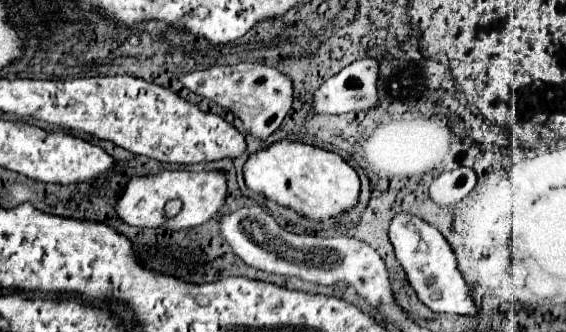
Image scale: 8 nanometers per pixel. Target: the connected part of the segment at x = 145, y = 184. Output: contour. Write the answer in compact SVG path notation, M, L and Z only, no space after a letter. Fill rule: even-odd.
M164 170L158 174L148 176L130 176L128 190L120 196L116 202L116 216L136 228L170 228L170 230L182 230L182 228L194 228L204 222L208 222L226 200L226 178L220 172L188 172L188 170ZM170 198L180 198L184 202L182 212L174 218L168 218L164 214L164 204Z

